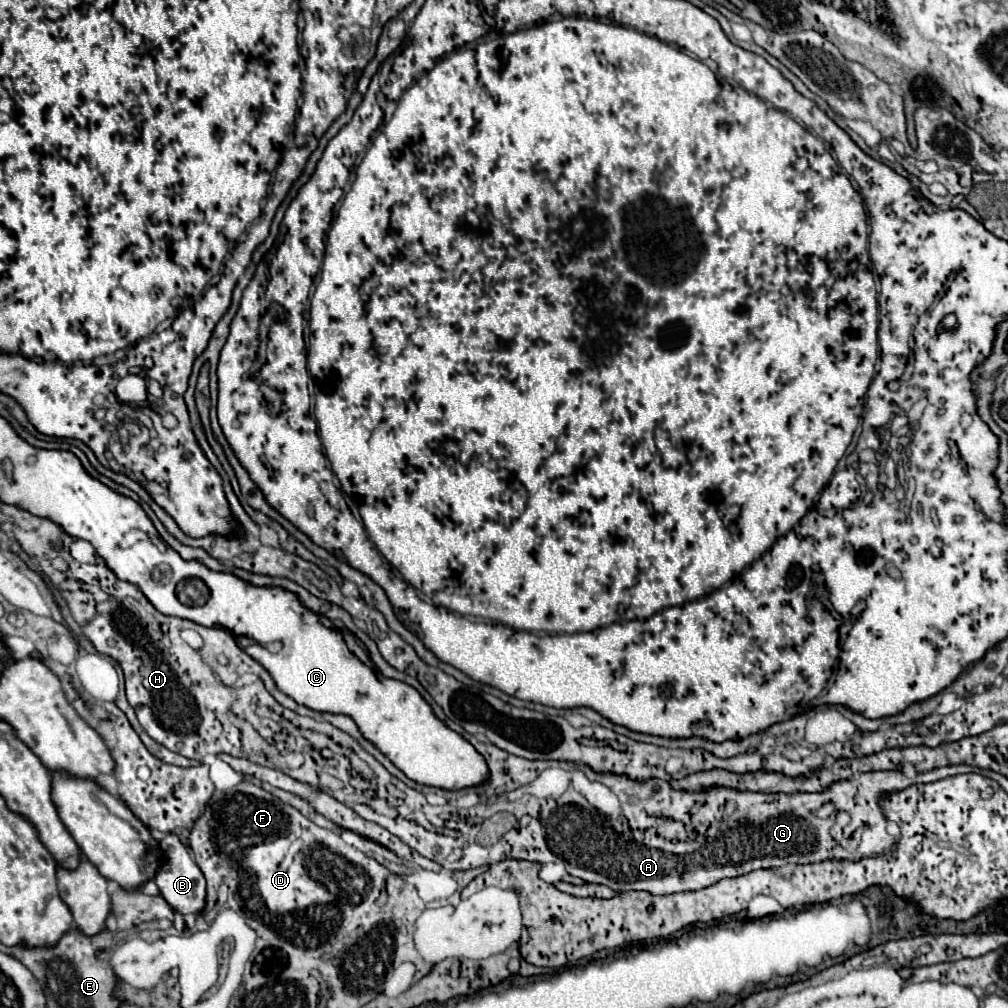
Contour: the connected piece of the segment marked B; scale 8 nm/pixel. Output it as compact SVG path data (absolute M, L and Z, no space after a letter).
M168 834L160 842L160 848L166 854L166 864L156 872L156 878L154 878L160 888L160 896L170 904L170 908L176 914L182 914L182 916L202 914L206 908L206 880L200 868L196 866L196 862L192 860L188 846L184 846L176 834Z

